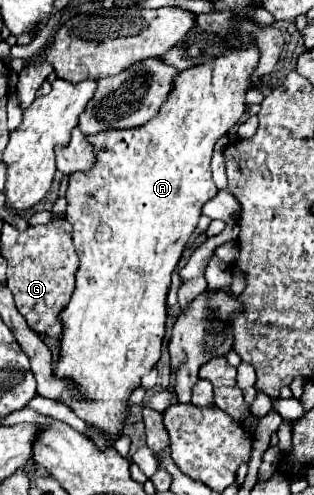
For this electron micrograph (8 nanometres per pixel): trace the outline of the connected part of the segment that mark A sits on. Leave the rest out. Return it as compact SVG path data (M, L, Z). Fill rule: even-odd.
M248 43L242 49L224 49L220 57L178 73L168 99L150 123L134 129L112 129L88 135L86 139L96 153L94 167L70 175L66 219L72 223L72 239L80 263L76 269L76 289L60 315L62 341L54 375L74 383L74 389L78 389L78 393L66 389L58 401L68 405L90 425L92 431L86 435L100 451L120 437L128 417L128 399L132 391L140 387L142 377L150 373L160 359L170 275L198 225L204 203L218 193L210 173L212 149L244 115L244 97L252 85L252 73L258 59L258 47Z

